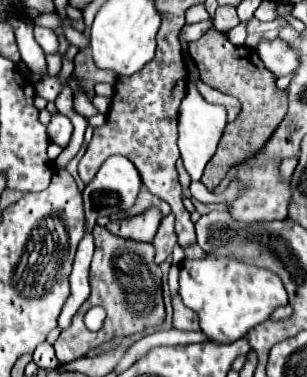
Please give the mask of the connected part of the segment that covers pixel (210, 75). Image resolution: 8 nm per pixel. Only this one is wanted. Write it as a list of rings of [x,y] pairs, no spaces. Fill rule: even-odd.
[[[213,27],[201,39],[189,43],[189,55],[199,67],[203,83],[207,83],[213,89],[219,89],[221,93],[233,95],[241,101],[241,115],[237,117],[237,121],[225,127],[217,153],[211,157],[201,177],[201,183],[209,191],[215,191],[215,187],[223,181],[223,177],[233,165],[239,165],[249,157],[253,157],[255,153],[259,153],[273,135],[273,131],[277,131],[287,111],[287,89],[283,91],[277,89],[275,85],[277,77],[263,65],[255,49],[245,45],[243,47],[233,45],[225,33],[219,33]]]

